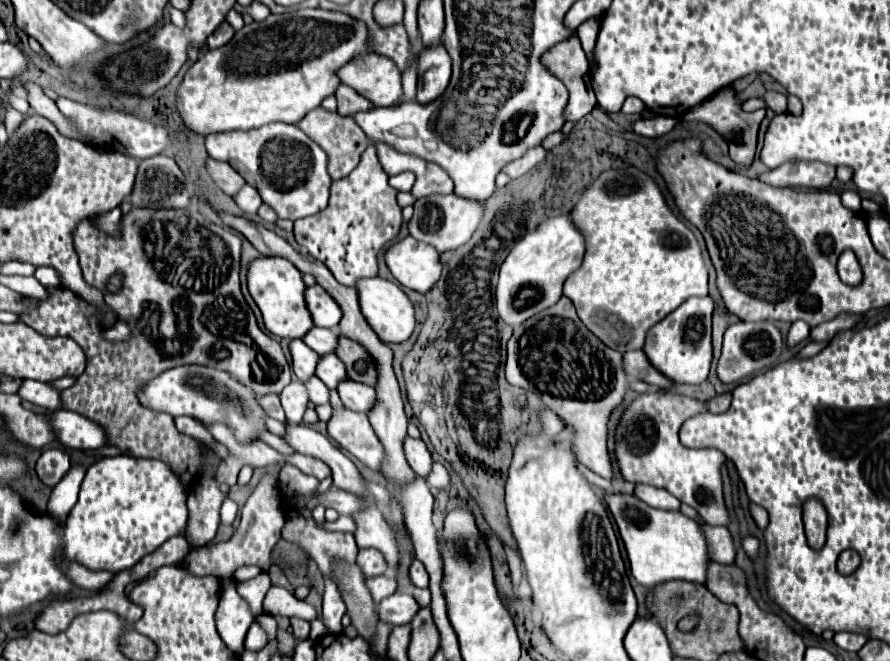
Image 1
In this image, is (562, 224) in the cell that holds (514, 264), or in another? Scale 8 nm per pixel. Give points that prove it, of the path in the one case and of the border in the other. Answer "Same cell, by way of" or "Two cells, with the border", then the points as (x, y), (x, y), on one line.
Same cell, by way of (535, 241)

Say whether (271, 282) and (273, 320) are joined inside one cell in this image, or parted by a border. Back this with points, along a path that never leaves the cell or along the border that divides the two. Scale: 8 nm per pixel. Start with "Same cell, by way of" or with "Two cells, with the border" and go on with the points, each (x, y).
Same cell, by way of (284, 299)

